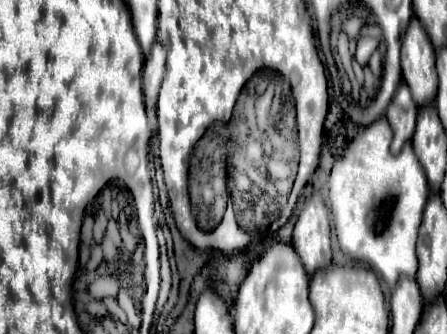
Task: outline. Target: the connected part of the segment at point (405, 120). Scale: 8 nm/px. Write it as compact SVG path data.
M402 81L392 103L388 105L388 111L386 111L386 119L394 131L392 153L400 153L402 145L412 139L412 133L416 127L416 115L418 115L418 107L412 101L406 81Z

